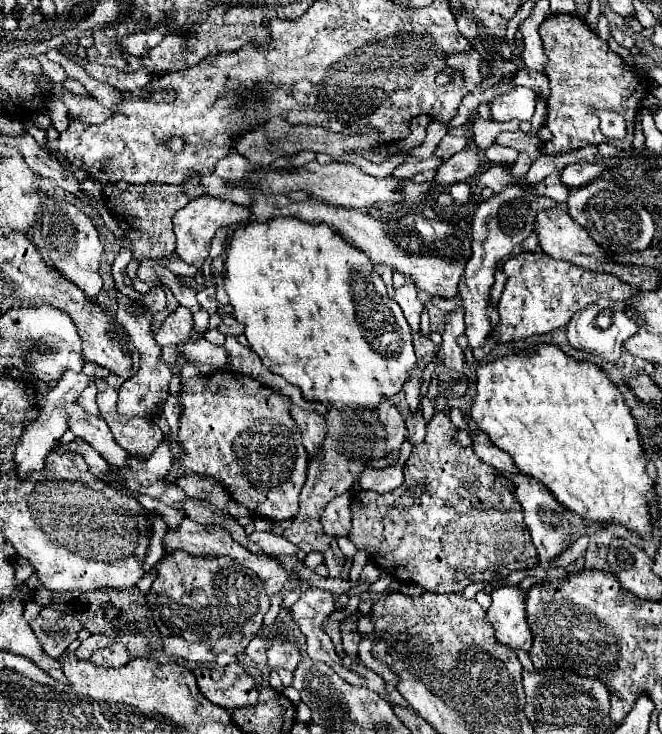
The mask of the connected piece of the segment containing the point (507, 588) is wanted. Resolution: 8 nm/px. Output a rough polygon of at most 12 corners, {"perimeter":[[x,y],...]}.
{"perimeter":[[518,585],[492,591],[486,611],[496,639],[532,649],[526,591]]}

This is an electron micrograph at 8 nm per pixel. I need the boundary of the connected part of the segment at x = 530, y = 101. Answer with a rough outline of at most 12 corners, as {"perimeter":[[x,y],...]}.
{"perimeter":[[516,87],[490,103],[494,121],[530,121],[538,95]]}

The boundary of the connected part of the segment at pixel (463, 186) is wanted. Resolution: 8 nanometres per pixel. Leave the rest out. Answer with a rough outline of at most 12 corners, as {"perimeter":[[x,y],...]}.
{"perimeter":[[468,183],[450,187],[456,205],[468,205],[472,191]]}

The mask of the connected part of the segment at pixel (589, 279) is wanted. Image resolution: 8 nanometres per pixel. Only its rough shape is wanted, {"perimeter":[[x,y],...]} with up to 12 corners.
{"perimeter":[[544,251],[504,261],[498,341],[564,327],[598,299],[630,299],[610,273]]}

